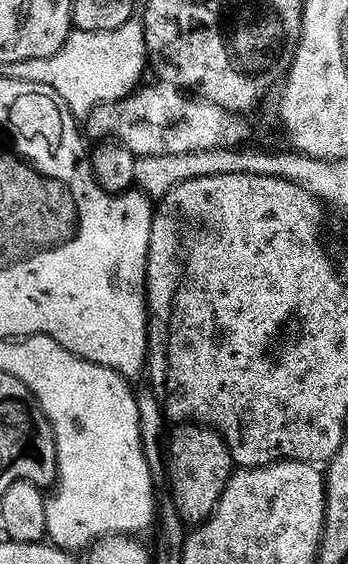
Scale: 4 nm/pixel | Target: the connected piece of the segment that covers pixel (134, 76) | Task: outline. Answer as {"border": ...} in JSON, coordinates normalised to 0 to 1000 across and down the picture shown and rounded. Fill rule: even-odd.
{"border":[[[397,41],[284,59],[216,57],[190,74],[190,85],[158,101],[83,110],[80,140],[92,147],[161,154],[204,181],[239,179],[256,190],[353,179],[411,156],[422,142],[420,113],[431,108],[431,87],[420,82],[420,66],[425,73],[422,53]]]}

